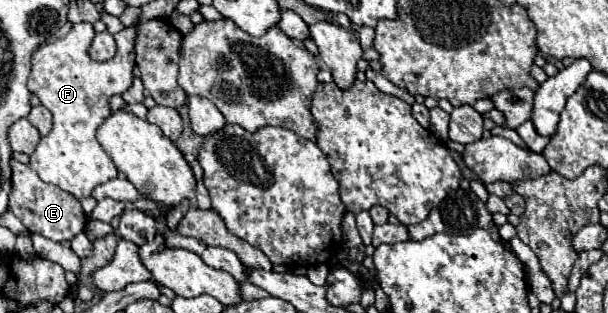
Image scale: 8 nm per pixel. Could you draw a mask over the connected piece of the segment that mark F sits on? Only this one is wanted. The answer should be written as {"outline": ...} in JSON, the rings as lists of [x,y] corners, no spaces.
{"outline":[[[90,22],[74,24],[72,30],[46,46],[40,46],[32,54],[32,72],[28,80],[28,90],[36,94],[54,116],[54,126],[48,136],[40,138],[34,154],[30,156],[30,168],[48,184],[62,188],[64,192],[86,198],[90,192],[112,178],[118,170],[112,158],[96,140],[96,130],[112,114],[110,98],[124,94],[132,86],[134,70],[134,38],[136,28],[124,28],[116,34],[118,52],[114,60],[96,62],[90,58],[90,44],[94,40],[94,28]]]}

